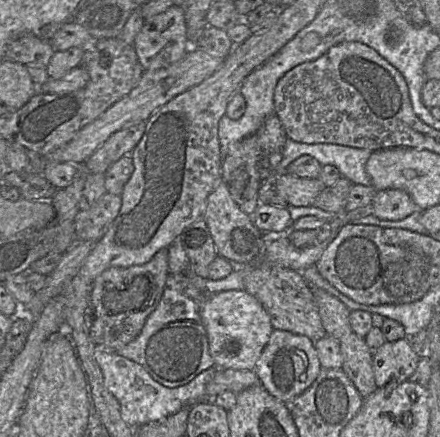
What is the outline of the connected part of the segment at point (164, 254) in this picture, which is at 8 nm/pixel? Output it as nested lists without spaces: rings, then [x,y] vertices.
[[[168,248],[158,251],[143,265],[128,268],[112,267],[99,274],[93,282],[89,295],[88,330],[94,344],[116,351],[133,341],[140,334],[147,317],[158,306],[168,275]]]

